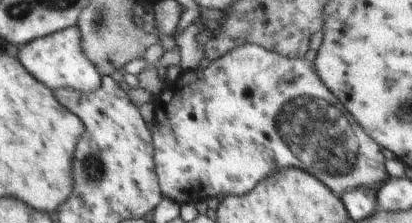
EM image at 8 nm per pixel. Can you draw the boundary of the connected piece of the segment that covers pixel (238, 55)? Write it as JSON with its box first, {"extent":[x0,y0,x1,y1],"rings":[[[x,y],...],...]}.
{"extent":[151,43,389,204],"rings":[[[245,43],[234,46],[218,59],[207,63],[195,70],[186,70],[180,77],[162,90],[154,103],[154,122],[151,136],[153,139],[153,162],[159,186],[163,196],[170,197],[179,204],[198,202],[216,195],[242,195],[248,193],[258,182],[266,178],[276,169],[287,167],[300,168],[302,171],[311,172],[323,181],[337,196],[355,187],[372,187],[388,179],[389,174],[384,167],[385,155],[371,136],[348,113],[340,100],[322,83],[317,74],[315,63],[304,59],[292,59],[281,56],[276,52],[264,49],[261,45]]]}

